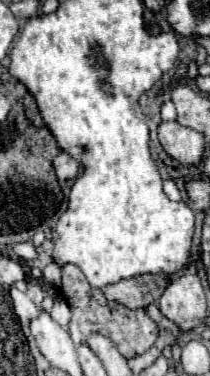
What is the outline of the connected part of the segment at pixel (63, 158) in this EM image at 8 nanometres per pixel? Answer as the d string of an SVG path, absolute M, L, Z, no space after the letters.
M60 152L56 158L54 158L54 170L56 170L56 176L58 180L72 180L78 176L78 170L80 170L80 164L66 152Z

